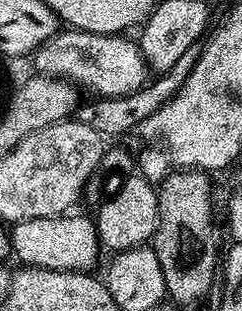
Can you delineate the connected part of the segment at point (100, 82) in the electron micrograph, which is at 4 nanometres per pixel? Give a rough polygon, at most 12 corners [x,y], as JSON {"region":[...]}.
{"region":[[69,27],[31,54],[40,76],[94,98],[142,89],[151,73],[125,35]]}

